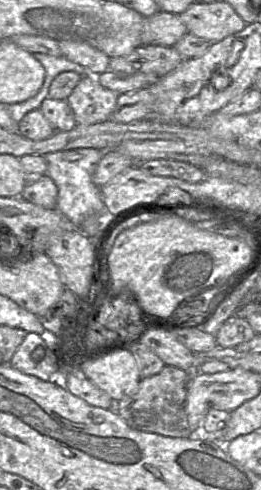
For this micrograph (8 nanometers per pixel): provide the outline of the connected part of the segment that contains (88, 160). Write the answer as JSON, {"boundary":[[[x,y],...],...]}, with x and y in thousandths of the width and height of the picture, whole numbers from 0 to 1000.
{"boundary":[[[299,302],[169,316],[180,329],[180,357],[222,384],[215,427],[257,443],[295,467],[341,439],[402,437],[406,420],[383,382],[356,373],[356,355],[402,308],[364,302]]]}

